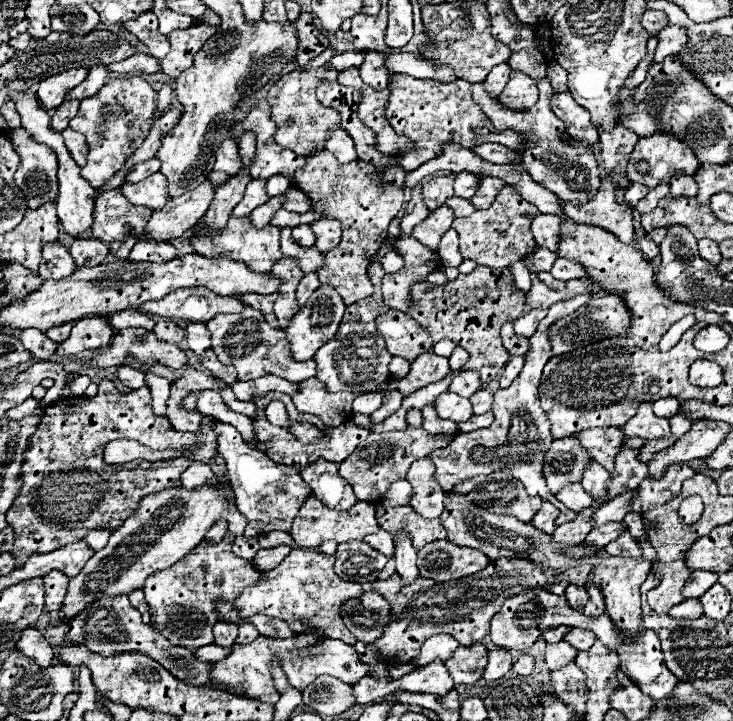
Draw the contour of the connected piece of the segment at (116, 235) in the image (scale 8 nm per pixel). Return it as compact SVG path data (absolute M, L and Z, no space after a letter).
M111 189L99 195L95 203L95 223L91 227L91 233L95 239L101 239L105 243L125 239L129 231L133 231L135 237L141 237L149 215L151 211L147 207L133 205L127 197L123 197L121 189Z

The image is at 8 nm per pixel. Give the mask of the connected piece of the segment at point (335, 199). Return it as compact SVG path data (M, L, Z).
M325 149L317 151L317 155L309 155L305 167L297 171L295 179L297 187L311 197L317 213L323 217L335 217L343 223L339 247L325 253L325 265L317 273L321 283L337 289L345 305L353 305L373 295L373 285L367 279L367 267L387 239L391 219L397 217L403 207L403 189L383 183L377 167L359 159L349 165L341 165L337 163L335 155L329 155Z

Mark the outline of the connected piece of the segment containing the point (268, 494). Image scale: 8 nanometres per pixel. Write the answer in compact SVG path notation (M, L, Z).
M215 423L215 433L219 435L219 455L225 459L229 485L235 493L235 503L241 515L247 519L245 537L257 537L275 529L291 531L291 523L299 509L313 495L311 487L301 479L293 467L281 467L273 463L263 451L247 447L241 433L227 423Z

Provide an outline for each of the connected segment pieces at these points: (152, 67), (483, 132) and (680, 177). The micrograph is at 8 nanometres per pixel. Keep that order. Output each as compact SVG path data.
M135 53L131 55L129 59L121 61L121 63L115 63L115 65L109 65L107 67L109 71L115 71L115 73L121 73L121 75L133 75L133 73L157 73L161 71L161 65L155 57L151 55L143 55L143 53Z
M403 73L391 75L391 99L387 107L387 121L397 131L397 135L405 135L417 145L417 149L405 153L403 157L397 157L397 163L405 171L413 171L423 165L425 161L441 153L443 145L447 143L459 143L465 149L473 149L481 143L499 143L507 145L509 149L525 149L527 145L523 135L509 129L497 131L493 127L489 117L473 101L471 83L463 79L441 83L433 79L415 79Z
M677 173L671 181L671 193L673 195L697 195L697 183L691 175L683 175L683 173Z

